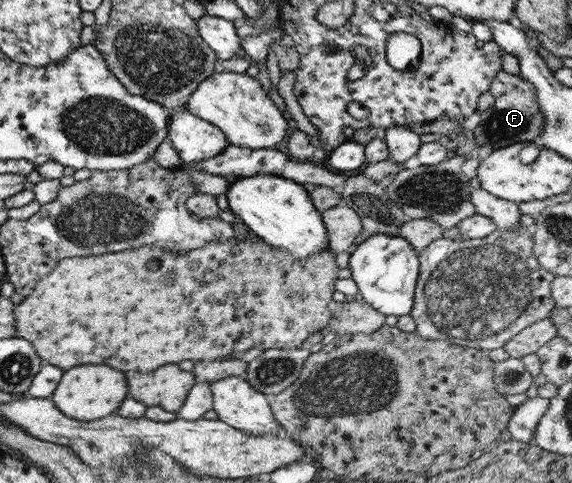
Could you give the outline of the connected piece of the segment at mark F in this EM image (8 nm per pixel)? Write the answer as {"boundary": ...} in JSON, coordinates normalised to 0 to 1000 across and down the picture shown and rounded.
{"boundary":[[[904,180],[886,182],[881,193],[865,201],[857,222],[839,234],[839,244],[841,251],[827,267],[829,292],[839,302],[858,302],[858,311],[900,296],[928,294],[946,277],[951,257],[937,195]]]}

